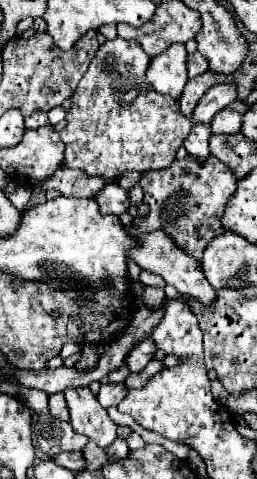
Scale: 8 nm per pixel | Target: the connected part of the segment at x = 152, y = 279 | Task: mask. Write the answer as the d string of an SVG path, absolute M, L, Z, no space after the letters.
M143 270L143 272L141 272L139 282L141 282L141 284L145 284L145 286L159 286L159 288L165 288L165 280L163 280L161 276L157 276L157 274L147 272L147 270Z

